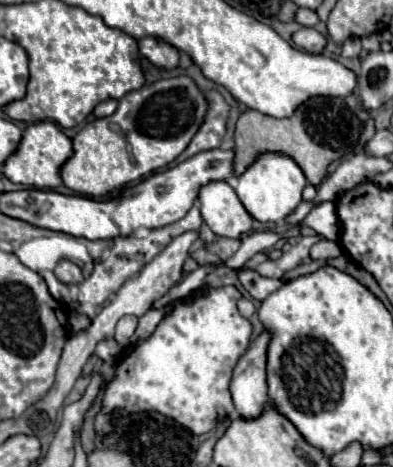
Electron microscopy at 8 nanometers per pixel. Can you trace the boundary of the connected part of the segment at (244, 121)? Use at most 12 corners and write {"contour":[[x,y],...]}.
{"contour":[[307,99],[287,119],[247,109],[235,123],[235,177],[259,153],[297,161],[311,185],[357,147],[345,101]]}

